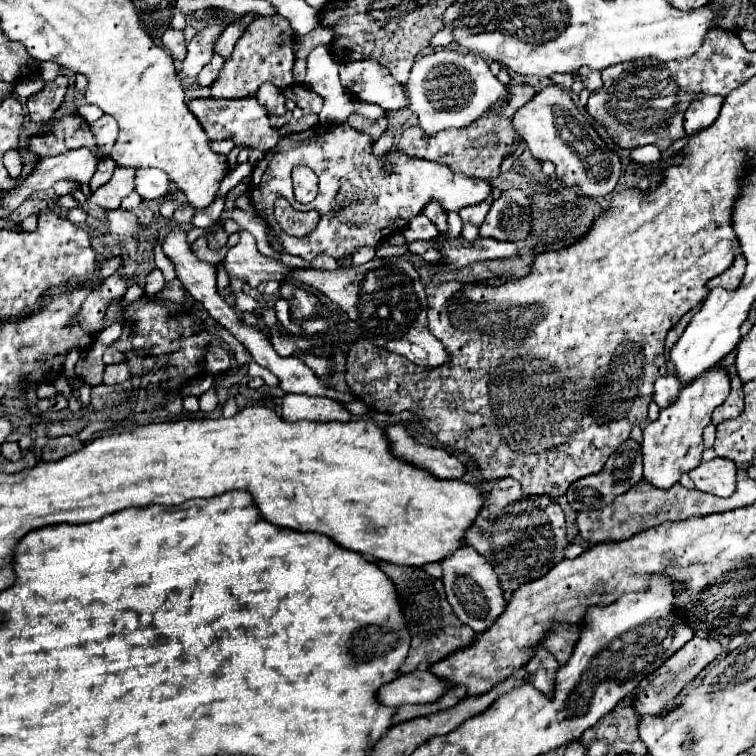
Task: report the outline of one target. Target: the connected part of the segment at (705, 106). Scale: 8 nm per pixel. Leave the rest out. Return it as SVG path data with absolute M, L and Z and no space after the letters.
M699 93L689 109L685 111L685 131L687 135L691 135L697 129L705 129L709 127L709 123L713 123L717 119L717 113L723 105L723 97L721 95L705 95Z

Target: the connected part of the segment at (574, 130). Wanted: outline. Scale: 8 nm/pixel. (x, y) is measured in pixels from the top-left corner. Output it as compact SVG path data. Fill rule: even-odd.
M547 85L513 115L513 129L527 143L531 155L539 161L551 161L557 167L557 177L569 187L577 187L591 199L605 197L615 191L623 161L597 135L591 123L579 111L571 111L571 97L559 85Z

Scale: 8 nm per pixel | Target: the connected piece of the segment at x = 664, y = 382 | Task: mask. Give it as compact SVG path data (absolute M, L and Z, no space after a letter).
M665 375L665 377L659 377L655 381L655 391L653 391L653 401L659 405L659 407L665 407L665 405L671 405L675 399L677 399L677 393L683 385L673 377L673 375Z

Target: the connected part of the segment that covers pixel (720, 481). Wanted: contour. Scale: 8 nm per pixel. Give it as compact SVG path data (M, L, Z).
M715 457L711 461L701 461L695 469L689 471L689 477L695 483L695 489L711 493L717 497L729 497L735 491L735 471L733 461Z

